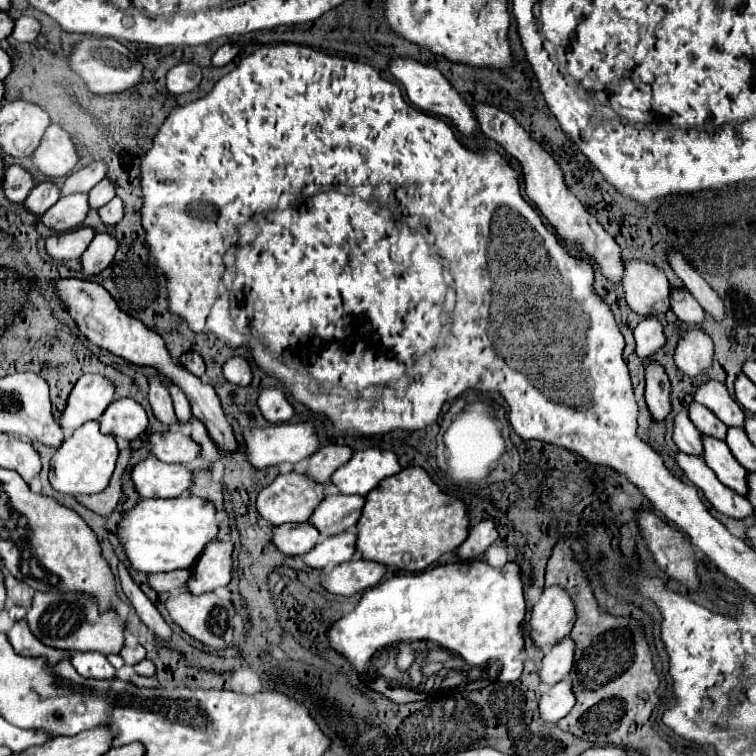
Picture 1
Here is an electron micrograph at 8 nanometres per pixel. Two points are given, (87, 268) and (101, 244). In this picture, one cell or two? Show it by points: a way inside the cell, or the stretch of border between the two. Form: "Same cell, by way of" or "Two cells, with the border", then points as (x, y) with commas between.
Same cell, by way of (94, 256)

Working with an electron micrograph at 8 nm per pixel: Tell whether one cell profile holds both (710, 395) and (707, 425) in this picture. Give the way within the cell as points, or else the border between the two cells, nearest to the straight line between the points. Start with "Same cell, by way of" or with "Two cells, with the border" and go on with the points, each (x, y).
Two cells, with the border (694, 400), (708, 407), (728, 427)

